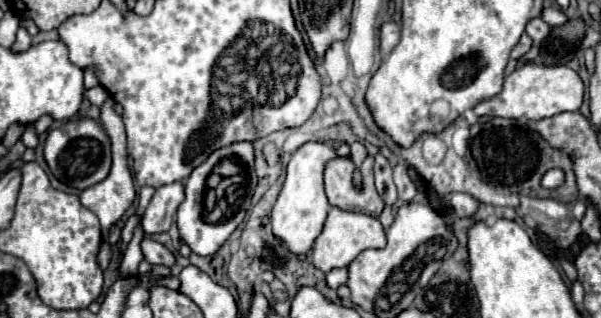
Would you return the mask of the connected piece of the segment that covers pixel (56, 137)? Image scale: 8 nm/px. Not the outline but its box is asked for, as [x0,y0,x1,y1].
[43,119,111,189]

